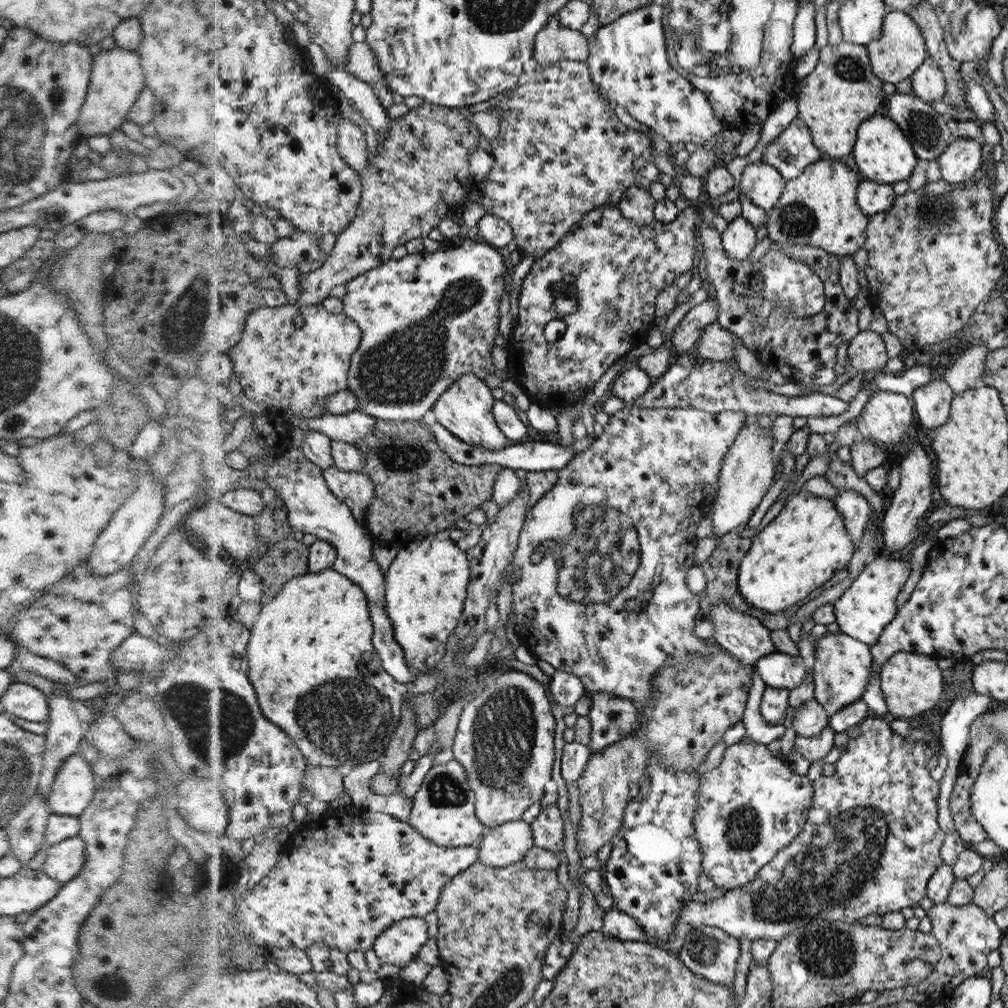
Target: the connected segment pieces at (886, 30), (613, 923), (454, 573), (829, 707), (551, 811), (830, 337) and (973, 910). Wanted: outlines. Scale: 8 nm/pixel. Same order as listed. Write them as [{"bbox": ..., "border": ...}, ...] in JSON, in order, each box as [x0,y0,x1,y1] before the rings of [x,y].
[{"bbox":[869,10,928,87],"border":[[[888,10],[885,14],[881,37],[877,41],[869,42],[869,58],[874,72],[893,87],[894,84],[912,77],[914,72],[928,57],[927,45],[921,27],[914,18],[904,11]]]},{"bbox":[601,908,647,942],"border":[[[616,908],[606,911],[601,931],[611,939],[618,942],[642,941],[647,942],[643,928],[631,916],[620,912]]]},{"bbox":[387,532,470,673],"border":[[[442,532],[419,536],[399,550],[387,574],[387,612],[394,621],[396,638],[405,648],[409,665],[423,673],[441,665],[446,644],[457,633],[464,614],[470,568],[459,544]]]},{"bbox":[808,632,874,717],"border":[[[842,632],[826,634],[816,639],[814,656],[808,663],[814,679],[814,699],[822,704],[829,717],[862,699],[874,666],[873,656],[870,656],[866,643]]]},{"bbox":[530,803,564,855],"border":[[[558,803],[542,808],[538,817],[530,824],[537,847],[559,855],[564,852],[564,824]]]},{"bbox":[698,217,860,386],"border":[[[703,217],[702,226],[698,227],[703,246],[701,259],[705,262],[708,280],[714,286],[713,294],[719,304],[716,322],[738,337],[744,347],[754,352],[759,360],[788,372],[793,382],[818,386],[832,384],[837,377],[834,371],[836,350],[840,344],[850,342],[860,332],[857,327],[859,310],[854,309],[840,284],[841,259],[821,248],[786,245],[786,250],[793,250],[794,258],[806,260],[825,283],[827,301],[821,312],[802,318],[795,317],[764,300],[763,281],[756,270],[757,263],[751,263],[748,259],[736,261],[727,258],[720,232],[708,225],[708,222],[705,224]]]},{"bbox":[919,902,1004,999],"border":[[[973,902],[964,906],[938,903],[928,908],[926,914],[933,923],[931,933],[940,941],[941,959],[933,972],[919,983],[920,994],[932,992],[932,998],[947,999],[962,981],[980,974],[986,968],[989,954],[1000,946],[1004,932],[994,923],[993,915],[986,914]]]}]

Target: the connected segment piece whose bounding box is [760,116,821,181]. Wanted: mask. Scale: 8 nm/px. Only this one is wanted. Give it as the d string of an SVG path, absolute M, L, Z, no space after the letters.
M797 116L774 140L768 142L760 161L777 167L789 181L800 176L808 165L820 160L820 154L809 128Z

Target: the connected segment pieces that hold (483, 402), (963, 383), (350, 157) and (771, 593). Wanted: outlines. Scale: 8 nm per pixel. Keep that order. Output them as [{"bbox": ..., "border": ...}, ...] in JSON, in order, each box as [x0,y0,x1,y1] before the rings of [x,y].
[{"bbox":[433,374,508,450],"border":[[[465,374],[458,378],[458,382],[437,402],[433,412],[438,422],[448,427],[462,442],[478,448],[483,446],[488,450],[502,450],[508,444],[508,440],[493,414],[496,401],[492,397],[492,391],[480,375]]]},{"bbox":[943,344,988,394],"border":[[[975,344],[956,359],[944,372],[943,379],[954,394],[964,393],[973,388],[984,387],[984,372],[988,365],[988,348],[984,344]]]},{"bbox":[338,117,371,174],"border":[[[342,117],[340,136],[338,136],[338,150],[342,158],[350,163],[358,172],[364,174],[371,161],[370,148],[364,130],[350,120]]]},{"bbox":[737,488,855,614],"border":[[[802,488],[796,495],[788,497],[780,513],[754,537],[751,547],[743,554],[737,574],[739,593],[743,600],[758,610],[770,614],[782,612],[828,582],[834,570],[848,567],[855,549],[853,535],[846,530],[844,516],[835,503]]]}]

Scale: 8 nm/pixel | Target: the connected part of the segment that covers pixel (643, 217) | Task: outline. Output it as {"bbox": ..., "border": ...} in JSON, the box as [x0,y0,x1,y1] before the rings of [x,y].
{"bbox":[618,186,656,226],"border":[[[631,186],[624,191],[624,198],[620,202],[618,208],[622,215],[632,222],[636,222],[636,226],[650,226],[655,219],[656,200],[650,195],[650,191]]]}

